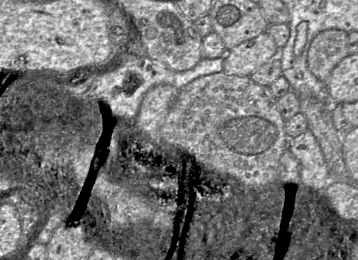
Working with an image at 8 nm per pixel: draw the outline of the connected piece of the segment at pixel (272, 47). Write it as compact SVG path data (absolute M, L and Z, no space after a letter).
M263 32L230 49L229 56L223 61L223 72L227 75L250 76L276 53L277 45L273 38Z

